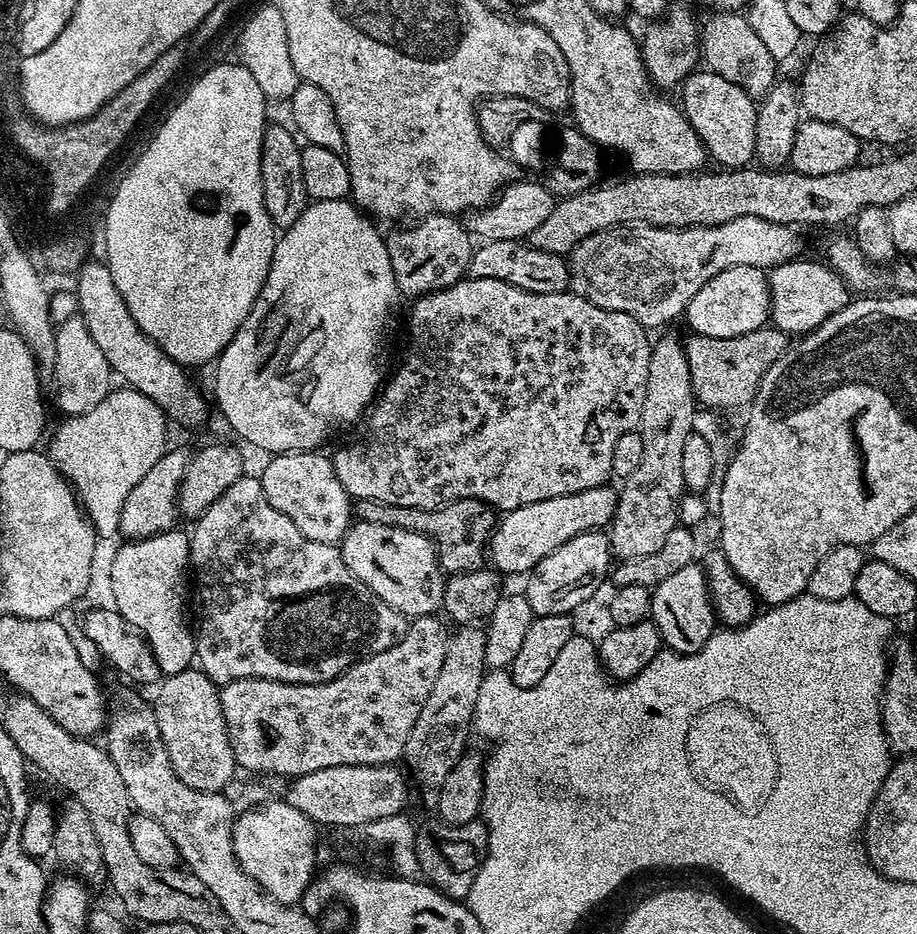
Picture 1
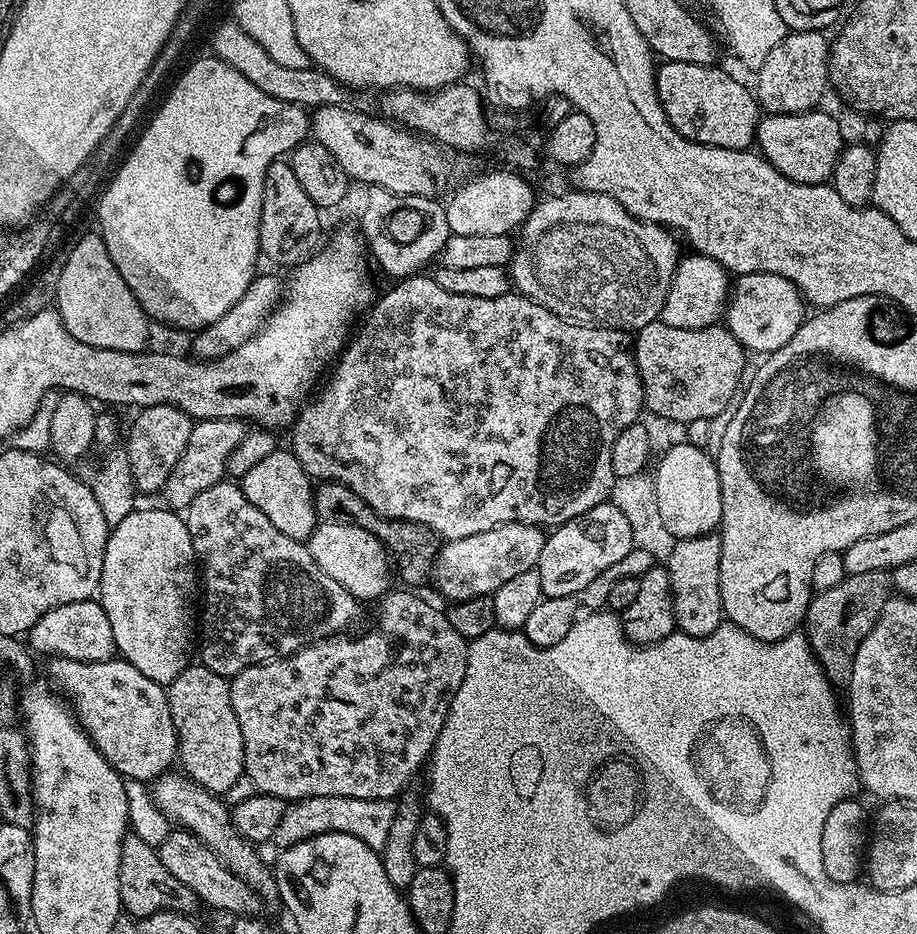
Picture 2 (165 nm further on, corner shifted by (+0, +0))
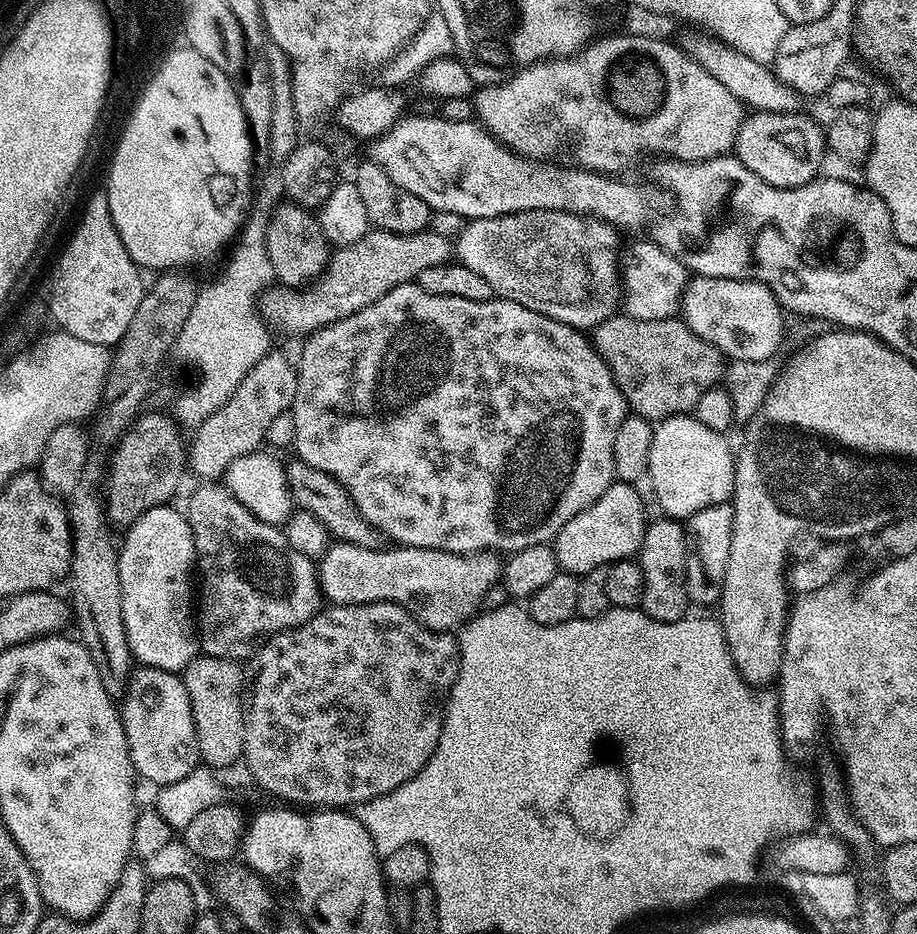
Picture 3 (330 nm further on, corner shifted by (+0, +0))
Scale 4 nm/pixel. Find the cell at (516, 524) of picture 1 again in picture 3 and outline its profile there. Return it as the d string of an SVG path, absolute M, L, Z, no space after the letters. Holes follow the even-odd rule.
M336 542L319 557L318 575L323 599L333 605L373 604L379 600L400 604L420 624L435 632L447 632L459 629L477 615L484 595L501 579L502 560L495 552L467 552L463 556L446 550L403 546L366 550Z

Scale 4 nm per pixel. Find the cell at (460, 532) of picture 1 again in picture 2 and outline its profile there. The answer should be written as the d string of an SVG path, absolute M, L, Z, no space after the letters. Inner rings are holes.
M326 480L315 485L312 497L314 498L314 510L317 521L321 524L326 522L342 522L350 526L362 526L362 530L370 530L378 542L388 551L389 561L394 569L394 576L401 585L412 590L420 590L424 583L429 583L434 572L436 554L438 551L438 537L430 529L421 524L406 522L405 520L391 520L385 516L379 516L350 486L342 486L333 480Z

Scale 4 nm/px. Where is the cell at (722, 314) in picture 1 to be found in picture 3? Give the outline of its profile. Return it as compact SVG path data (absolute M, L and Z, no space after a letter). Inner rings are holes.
M650 238L636 240L622 252L622 308L639 320L666 320L680 312L680 299L688 285L687 266Z

